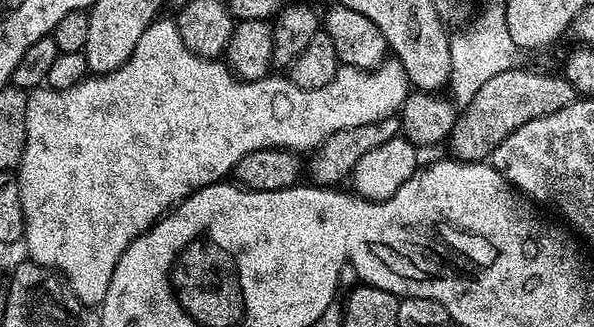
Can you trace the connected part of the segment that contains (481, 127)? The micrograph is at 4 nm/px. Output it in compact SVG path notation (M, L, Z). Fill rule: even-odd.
M523 68L502 71L486 80L477 90L473 101L456 116L449 138L452 158L482 162L490 158L497 143L513 135L517 127L525 127L525 123L533 123L533 119L553 115L553 111L561 111L561 107L569 107L577 100L575 89L558 72L538 73L535 69Z

